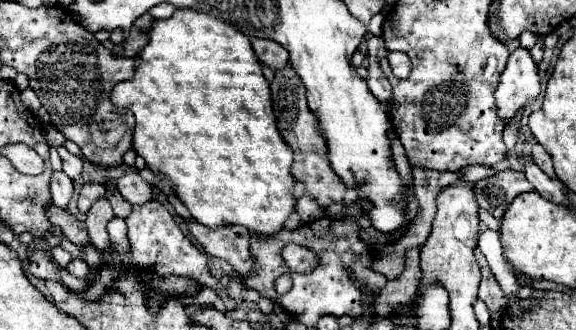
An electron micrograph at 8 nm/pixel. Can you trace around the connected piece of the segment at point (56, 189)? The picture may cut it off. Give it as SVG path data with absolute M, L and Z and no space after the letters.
M54 171L54 173L52 173L52 179L50 179L52 201L54 201L58 207L66 207L68 201L70 201L70 197L72 197L72 191L74 191L72 179L70 179L64 171Z

